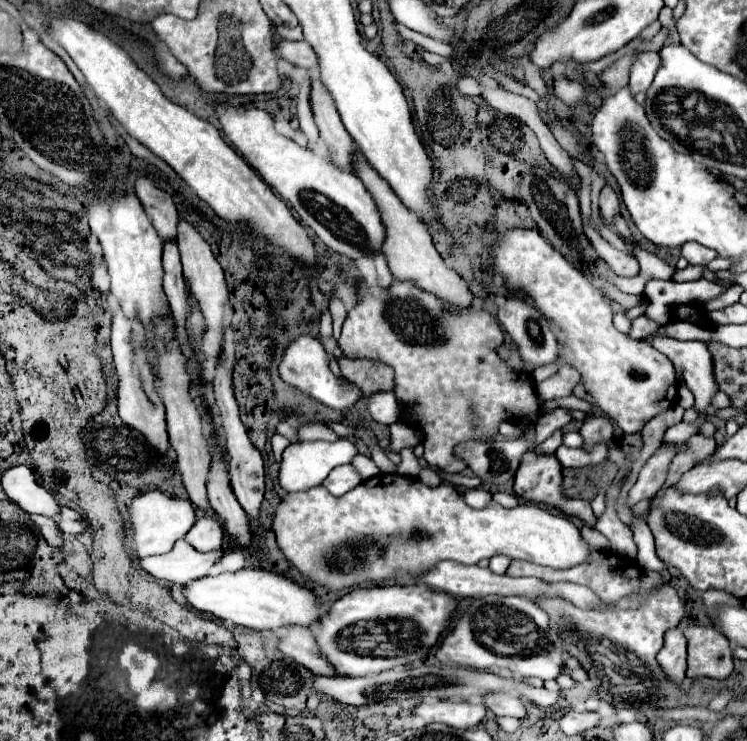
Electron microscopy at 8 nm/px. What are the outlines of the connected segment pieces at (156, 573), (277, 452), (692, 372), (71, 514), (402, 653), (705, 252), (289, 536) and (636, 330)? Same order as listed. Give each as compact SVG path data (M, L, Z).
M180 539L172 551L158 555L158 557L146 557L138 561L138 567L160 581L180 583L186 585L186 581L194 581L198 577L208 575L206 571L218 563L222 557L222 551L212 553L200 553L194 547L190 547L184 539Z
M272 435L272 439L270 439L270 445L272 445L272 453L274 453L274 459L276 461L280 461L280 457L282 457L282 451L290 445L290 441L286 439L286 437L282 437L282 435Z
M654 337L646 339L652 347L662 351L676 367L684 373L684 383L696 397L696 411L704 413L706 407L712 403L714 395L718 393L714 371L712 371L712 357L708 355L708 347L702 341L678 341L668 337Z
M68 507L60 509L60 515L56 517L56 525L58 525L60 531L74 533L74 535L78 535L78 533L82 533L86 529L86 523L84 523L82 515L78 511L74 511L74 509L68 509Z
M416 583L408 587L400 587L400 585L362 587L362 589L352 589L350 593L336 599L332 607L320 619L316 619L316 623L312 623L308 629L316 637L320 653L326 655L326 659L330 661L330 665L340 677L374 675L392 669L396 665L408 665L416 659L422 659L426 651L438 641L438 637L446 631L454 609L456 609L456 601L452 595L436 593L428 589L428 585L424 583Z
M684 243L682 245L682 257L688 259L688 263L698 265L698 263L708 263L716 257L716 251L700 245L700 243Z
M376 475L362 481L344 497L330 495L322 485L304 493L288 493L276 507L272 531L286 561L296 567L306 581L330 591L382 585L382 581L392 581L398 575L420 575L420 571L428 571L428 567L446 559L474 565L494 555L506 555L510 559L524 559L552 569L568 569L586 561L590 553L590 547L582 541L580 531L572 521L552 515L538 505L522 503L514 509L504 509L492 501L486 509L472 509L452 485L426 487L418 479L402 475Z
M640 315L640 317L636 317L636 319L632 321L632 327L630 327L628 337L630 337L630 339L646 339L646 337L648 337L650 333L654 333L658 327L660 327L658 323L650 321L646 315Z

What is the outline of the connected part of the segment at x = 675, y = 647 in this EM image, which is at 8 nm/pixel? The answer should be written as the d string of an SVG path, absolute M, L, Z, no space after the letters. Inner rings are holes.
M674 627L664 635L664 647L658 653L658 663L664 673L680 683L686 673L686 637L680 627Z

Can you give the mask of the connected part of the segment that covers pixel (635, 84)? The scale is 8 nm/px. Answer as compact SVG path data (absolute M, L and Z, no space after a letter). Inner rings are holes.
M656 51L640 53L638 59L634 61L632 69L630 69L630 89L632 89L632 93L648 91L658 67L660 67L660 55Z

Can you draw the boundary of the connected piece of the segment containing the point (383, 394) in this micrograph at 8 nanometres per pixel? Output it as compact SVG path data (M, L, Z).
M380 391L380 393L368 395L366 405L368 405L368 411L370 411L372 419L378 421L378 423L392 425L400 417L400 405L394 399L392 391Z

